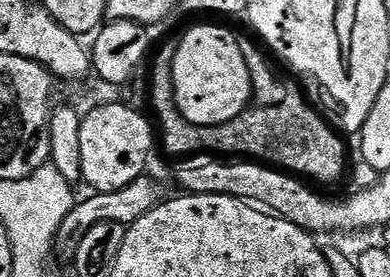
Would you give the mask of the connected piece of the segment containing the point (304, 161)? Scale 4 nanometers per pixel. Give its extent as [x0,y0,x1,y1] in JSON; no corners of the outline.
[150,37,348,183]

